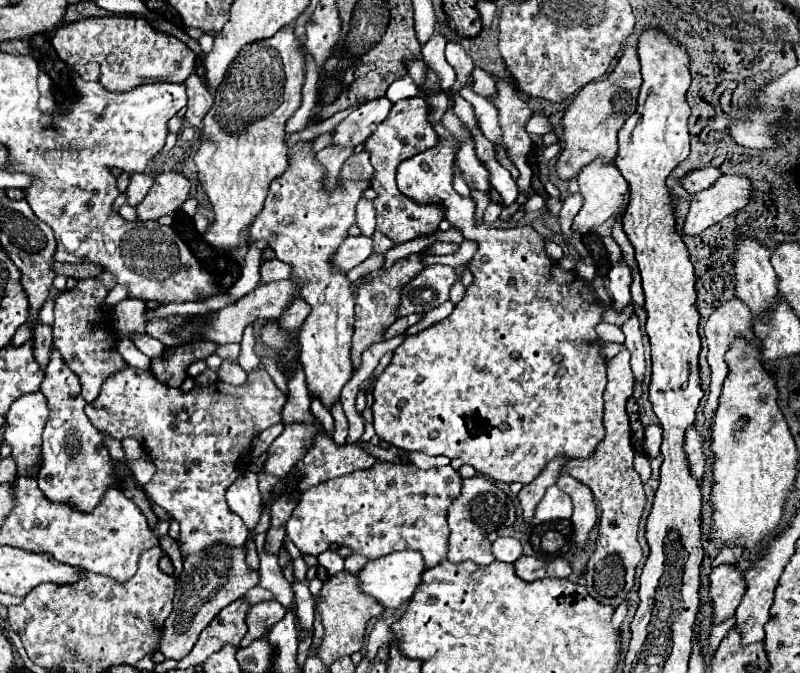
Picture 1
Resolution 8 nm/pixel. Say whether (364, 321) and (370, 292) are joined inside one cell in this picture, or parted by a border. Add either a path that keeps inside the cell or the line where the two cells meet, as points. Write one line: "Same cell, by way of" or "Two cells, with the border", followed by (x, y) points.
Same cell, by way of (372, 320), (365, 302)

